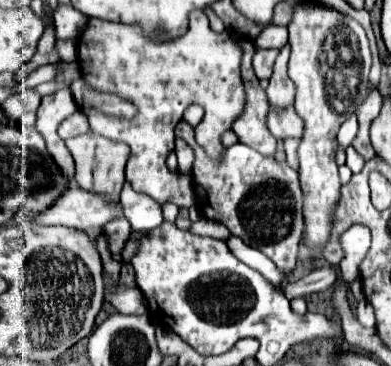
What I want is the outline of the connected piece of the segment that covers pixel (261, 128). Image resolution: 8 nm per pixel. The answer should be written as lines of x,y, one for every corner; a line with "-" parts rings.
229,31
229,33
243,51
241,77
243,77
243,85
245,85
245,93
247,93
245,109
239,115
239,119
235,119
233,131
235,131
235,135
239,137
241,143
261,151
263,155
273,155
277,139
271,135
271,131
265,125
265,117
267,117
267,111
269,111
269,101
267,101
265,89
259,85
259,79
257,79
257,75
253,73
253,67
251,67
251,59
253,59
253,53
255,53
253,43
243,39
241,35
237,37
237,33
233,33
233,31

